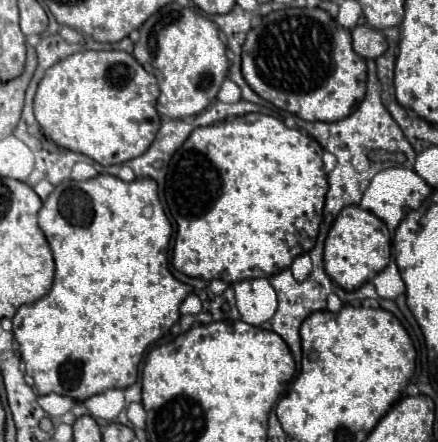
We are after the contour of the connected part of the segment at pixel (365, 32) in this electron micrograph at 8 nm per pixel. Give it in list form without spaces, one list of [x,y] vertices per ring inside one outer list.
[[[356,26],[352,30],[352,48],[362,58],[378,58],[386,52],[388,42],[380,30],[370,26]]]

